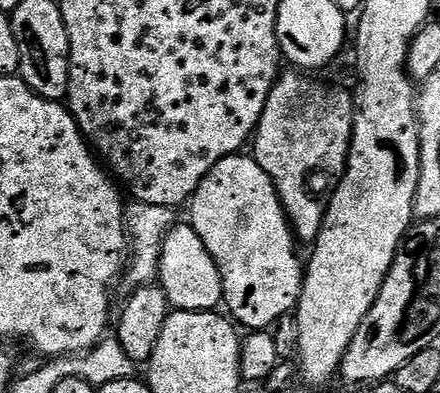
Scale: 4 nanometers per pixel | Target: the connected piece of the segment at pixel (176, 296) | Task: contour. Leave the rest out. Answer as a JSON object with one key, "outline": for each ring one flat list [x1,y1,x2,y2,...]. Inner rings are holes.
{"outline":[[184,223,174,226,163,244,159,287,165,291,165,297,176,311,207,312,222,303,221,275,207,246,203,246,203,238,195,234,192,223]]}

